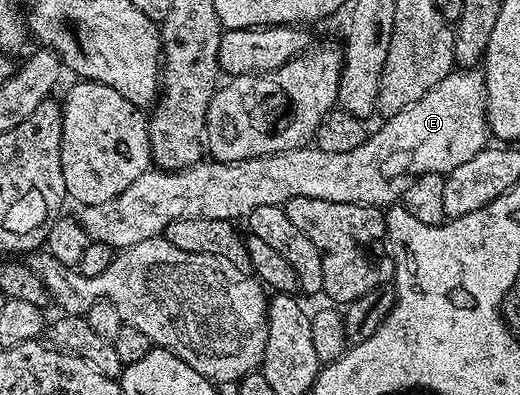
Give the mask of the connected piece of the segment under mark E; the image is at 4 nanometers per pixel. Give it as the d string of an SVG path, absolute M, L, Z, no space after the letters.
M457 68L452 74L448 74L443 80L439 80L439 84L435 84L435 88L431 88L431 92L427 92L427 96L423 96L419 100L415 100L415 104L411 104L407 108L403 108L403 112L395 112L388 115L384 119L385 123L378 128L377 134L370 133L366 137L363 144L359 144L359 148L355 148L351 152L323 152L314 148L312 145L301 146L298 150L288 150L287 152L279 152L278 154L268 154L262 158L252 158L246 162L214 162L212 160L202 160L196 162L194 166L189 166L185 170L158 170L150 169L143 176L139 176L139 180L135 180L135 184L123 188L123 192L119 192L119 196L115 196L115 200L103 200L103 204L91 204L90 206L81 206L79 212L79 221L81 227L89 233L90 239L95 242L102 242L114 248L124 248L131 244L139 244L139 240L147 240L164 235L167 224L171 224L175 220L182 218L183 220L227 220L233 222L241 218L248 219L251 212L255 212L255 208L263 208L266 204L272 206L284 206L287 200L291 200L295 196L315 196L315 200L335 200L336 202L357 202L360 206L375 206L378 208L389 208L394 205L393 202L402 197L405 193L406 183L404 181L397 182L400 178L408 179L410 176L420 176L422 174L443 174L447 175L455 168L459 168L459 164L467 164L467 160L471 160L471 156L478 154L480 150L484 150L487 145L487 139L490 137L489 121L485 119L485 76L480 69L477 68Z

